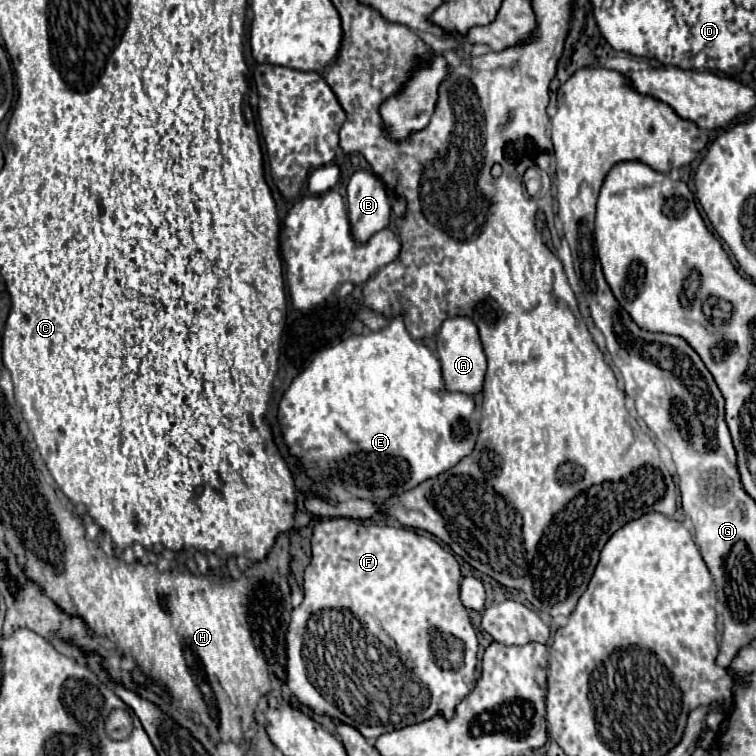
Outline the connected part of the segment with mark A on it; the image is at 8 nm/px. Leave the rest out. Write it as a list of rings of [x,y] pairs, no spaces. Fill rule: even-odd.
[[[452,317],[446,319],[438,333],[438,357],[442,363],[442,379],[448,391],[462,391],[474,395],[482,391],[484,373],[486,373],[486,355],[478,337],[478,329],[470,317]]]

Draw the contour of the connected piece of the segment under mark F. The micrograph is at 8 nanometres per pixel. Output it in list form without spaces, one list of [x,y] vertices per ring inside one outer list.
[[[332,517],[320,519],[314,525],[312,535],[312,559],[310,565],[304,569],[304,601],[300,607],[292,611],[292,623],[286,631],[286,647],[288,647],[288,687],[292,695],[308,707],[316,715],[326,715],[340,723],[346,723],[358,729],[370,743],[384,733],[404,729],[408,725],[416,725],[420,721],[428,721],[432,717],[452,717],[456,705],[472,693],[476,687],[476,673],[478,673],[478,639],[476,631],[470,623],[470,615],[460,601],[460,565],[452,553],[444,551],[432,537],[420,535],[414,529],[404,527],[388,527],[388,525],[362,525],[346,517]]]

